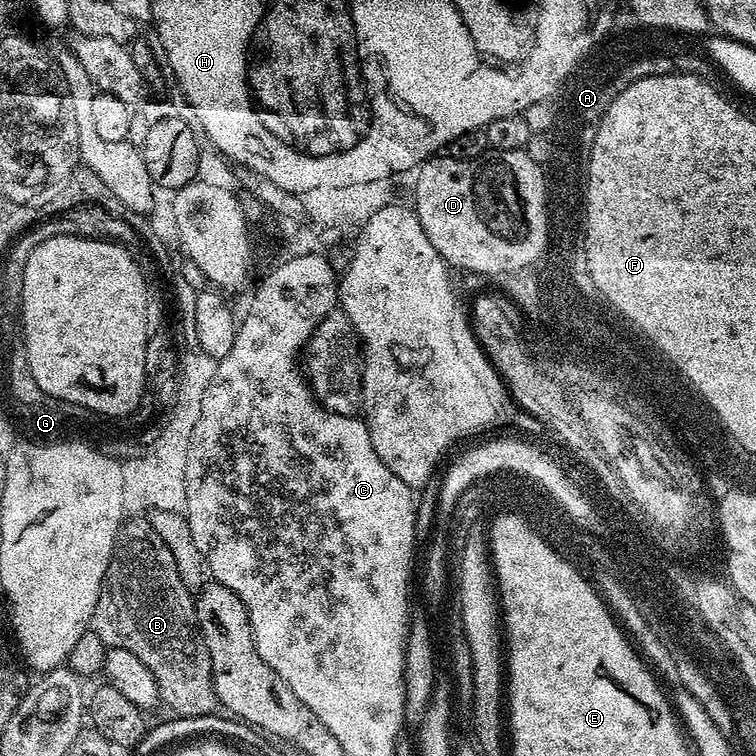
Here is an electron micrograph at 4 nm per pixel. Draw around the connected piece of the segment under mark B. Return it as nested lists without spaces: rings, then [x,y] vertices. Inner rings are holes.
[[[128,525],[120,545],[114,546],[90,631],[98,634],[108,648],[130,650],[134,658],[148,667],[154,682],[158,682],[163,707],[168,707],[172,714],[208,718],[217,711],[210,650],[206,650],[200,633],[196,596],[182,582],[170,548],[162,538],[153,535],[148,525]]]

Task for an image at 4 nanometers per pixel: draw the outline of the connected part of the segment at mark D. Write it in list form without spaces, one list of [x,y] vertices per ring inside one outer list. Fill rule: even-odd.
[[[524,150],[477,160],[460,161],[449,154],[437,154],[425,160],[415,173],[414,211],[418,222],[422,222],[422,230],[426,230],[426,238],[430,238],[430,246],[441,257],[448,256],[453,263],[481,272],[508,272],[508,268],[528,264],[528,256],[536,256],[544,248],[544,184],[540,184],[540,172],[532,168],[534,161]]]

